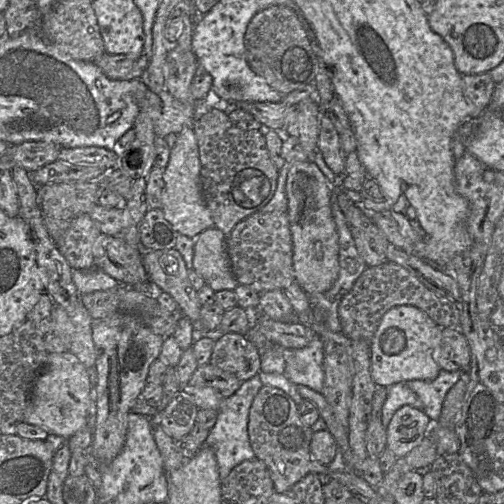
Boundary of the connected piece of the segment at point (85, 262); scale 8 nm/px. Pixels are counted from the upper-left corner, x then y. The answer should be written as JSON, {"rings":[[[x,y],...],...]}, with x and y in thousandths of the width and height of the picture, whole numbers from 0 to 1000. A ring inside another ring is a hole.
{"rings":[[[161,425],[139,442],[115,496],[143,534],[188,532],[183,494],[198,464],[177,427]]]}

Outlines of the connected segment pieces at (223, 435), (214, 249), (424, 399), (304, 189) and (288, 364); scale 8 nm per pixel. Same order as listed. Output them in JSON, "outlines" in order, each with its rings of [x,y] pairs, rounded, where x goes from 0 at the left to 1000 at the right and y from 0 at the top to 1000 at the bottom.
{"outlines":[[[[508,742],[500,750],[484,756],[464,782],[444,790],[435,806],[429,837],[417,851],[407,879],[401,883],[415,885],[423,891],[431,913],[438,958],[456,935],[474,919],[508,909],[496,883],[490,843],[498,802],[520,766],[522,760]]],[[[429,450],[385,474],[383,534],[425,579],[464,575],[472,565],[456,530],[448,468]]],[[[875,732],[859,754],[812,754],[804,760],[835,794],[839,817],[855,835],[867,835],[887,778],[915,746],[917,738]]],[[[589,319],[573,327],[567,423],[581,482],[583,558],[611,585],[653,575],[671,548],[671,464],[655,411],[665,375],[623,321]]],[[[631,667],[601,690],[565,692],[563,712],[562,742],[571,754],[637,780],[643,762],[641,681]]]]}

